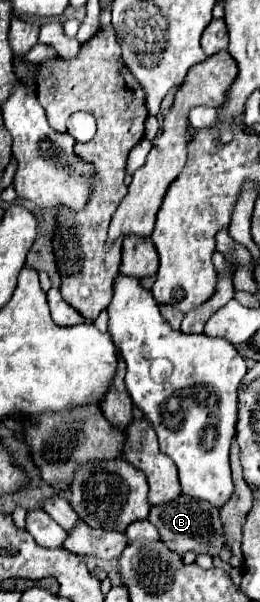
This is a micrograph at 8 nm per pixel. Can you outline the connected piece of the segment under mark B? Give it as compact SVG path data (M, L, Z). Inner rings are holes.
M179 496L173 502L153 506L149 514L149 522L159 530L161 542L175 554L183 556L187 552L199 554L209 554L211 558L217 556L217 550L225 546L225 532L223 532L223 522L219 518L219 508L213 506L211 502L203 502L197 498L189 496Z

